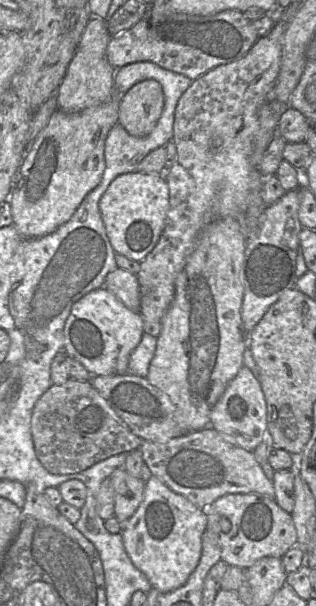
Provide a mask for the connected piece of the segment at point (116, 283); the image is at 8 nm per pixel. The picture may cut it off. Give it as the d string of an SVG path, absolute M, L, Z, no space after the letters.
M117 267L106 276L104 287L112 292L128 309L139 312L140 288L137 275Z

